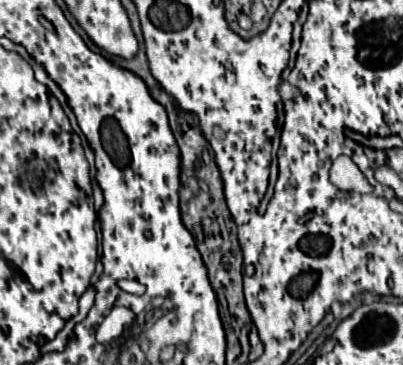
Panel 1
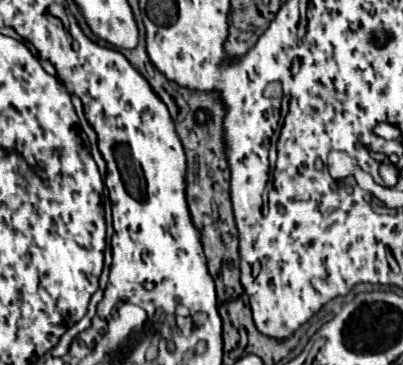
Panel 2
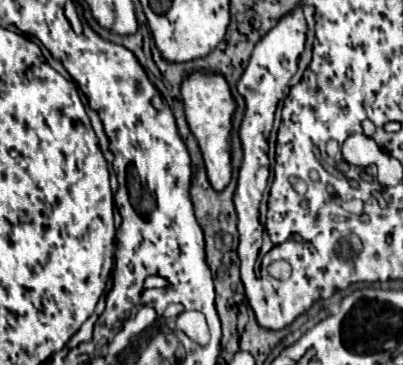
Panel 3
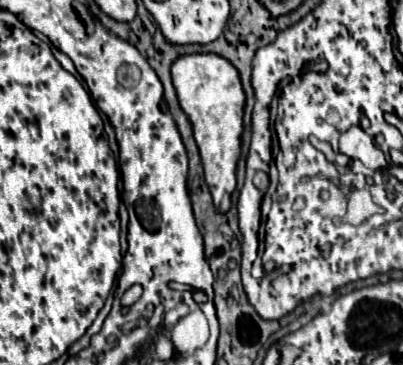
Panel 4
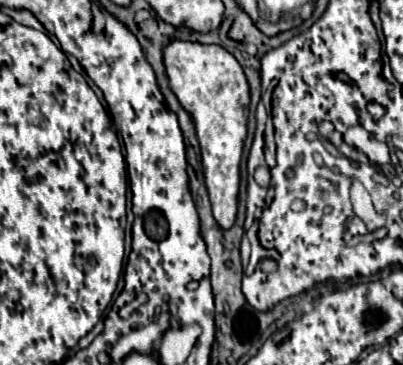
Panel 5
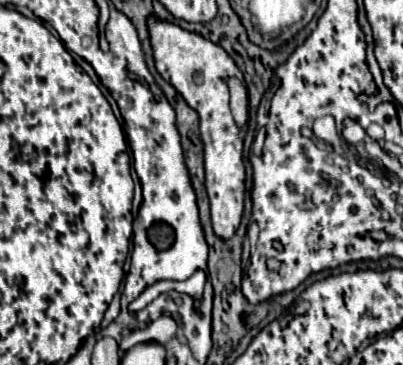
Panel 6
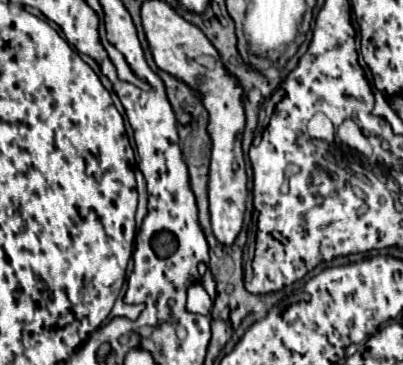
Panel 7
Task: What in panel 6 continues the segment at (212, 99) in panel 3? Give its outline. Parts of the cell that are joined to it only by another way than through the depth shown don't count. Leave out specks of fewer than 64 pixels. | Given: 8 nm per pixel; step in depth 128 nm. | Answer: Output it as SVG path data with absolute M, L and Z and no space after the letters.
M152 20L152 48L154 48L154 60L156 60L156 70L160 76L172 84L180 96L186 100L190 108L194 108L200 116L200 138L204 142L204 162L206 162L206 192L210 198L210 214L212 214L212 226L216 236L220 238L230 238L234 236L240 220L242 220L242 210L244 210L244 162L242 162L242 142L246 136L246 126L238 126L236 120L230 114L230 92L226 82L230 78L238 78L244 82L244 76L236 62L226 54L226 50L200 34L192 34L182 30L176 24L160 24L160 20Z

